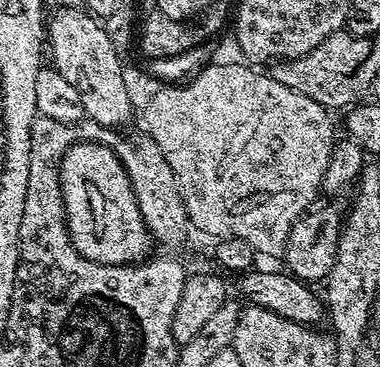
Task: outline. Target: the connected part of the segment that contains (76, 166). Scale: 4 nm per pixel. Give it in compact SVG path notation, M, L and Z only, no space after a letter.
M76 140L69 146L63 161L59 164L59 182L69 239L82 257L102 265L133 265L148 260L152 252L150 249L151 245L153 246L153 238L147 230L141 203L135 198L135 192L129 183L129 175L110 144L98 145L95 141Z

